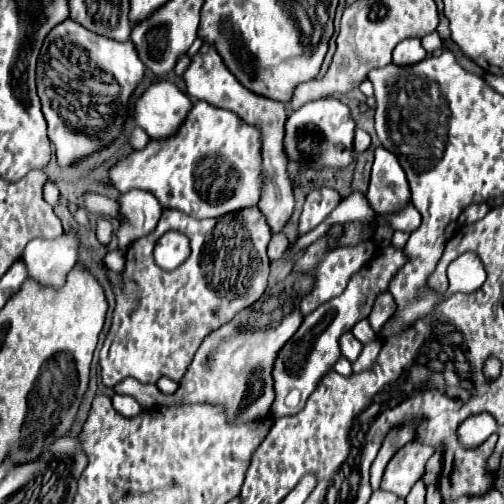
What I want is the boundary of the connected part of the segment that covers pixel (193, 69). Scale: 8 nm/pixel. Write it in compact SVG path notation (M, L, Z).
M204 43L200 47L200 51L192 57L192 63L184 71L182 79L186 83L186 93L190 99L206 101L214 107L224 107L228 111L234 111L246 123L256 125L262 131L262 139L264 139L262 141L262 165L264 165L266 181L264 181L258 209L268 219L268 227L270 227L272 235L280 233L294 213L294 193L292 193L292 185L290 185L288 175L286 175L286 161L288 159L284 153L284 123L288 119L286 105L280 101L264 99L260 95L252 95L248 89L244 89L236 81L236 77L228 71L222 57L216 53L214 45L210 45L210 43Z

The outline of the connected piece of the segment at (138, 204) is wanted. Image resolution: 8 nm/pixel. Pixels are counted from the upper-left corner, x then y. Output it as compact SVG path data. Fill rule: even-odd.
M136 189L120 195L118 201L120 201L120 211L126 217L126 223L118 225L118 243L120 249L126 251L130 243L148 235L156 227L162 215L162 205L156 201L152 193Z

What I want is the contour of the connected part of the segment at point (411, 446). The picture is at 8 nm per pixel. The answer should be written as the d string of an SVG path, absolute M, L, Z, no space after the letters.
M418 439L406 443L396 451L390 463L384 469L384 477L380 483L382 491L390 491L398 497L406 497L416 481L424 475L428 459L434 455L434 447L426 445Z

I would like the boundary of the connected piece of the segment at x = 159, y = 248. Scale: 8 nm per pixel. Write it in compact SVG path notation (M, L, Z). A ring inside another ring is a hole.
M170 231L170 233L162 235L160 241L156 243L154 259L162 269L172 271L172 269L176 269L176 267L180 267L184 263L188 253L190 253L188 239L184 235L180 235L180 233Z

